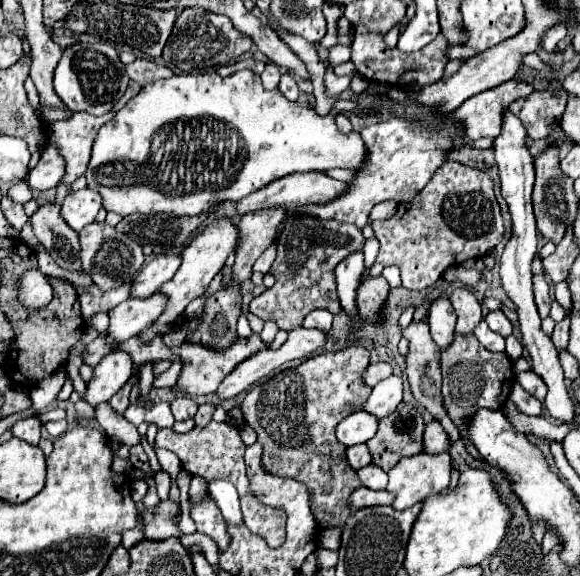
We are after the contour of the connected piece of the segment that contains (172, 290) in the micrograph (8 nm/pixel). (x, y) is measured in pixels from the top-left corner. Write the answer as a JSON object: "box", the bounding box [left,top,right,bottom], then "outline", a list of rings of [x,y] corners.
{"box":[140,219,238,345],"outline":[[[218,219],[202,235],[198,235],[188,247],[182,249],[182,253],[180,253],[180,257],[182,257],[180,269],[176,271],[176,275],[170,281],[166,281],[160,287],[160,293],[168,297],[168,303],[164,307],[164,315],[158,317],[148,329],[144,329],[140,333],[140,341],[142,343],[148,345],[154,337],[166,335],[166,333],[172,331],[176,319],[184,313],[184,309],[188,307],[188,303],[192,299],[204,295],[206,289],[208,289],[208,285],[210,285],[210,281],[220,273],[220,269],[224,267],[226,257],[236,249],[236,239],[238,239],[238,229],[232,225],[232,221],[230,219]]]}

